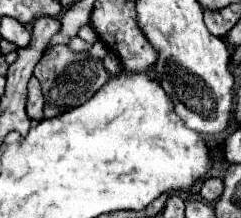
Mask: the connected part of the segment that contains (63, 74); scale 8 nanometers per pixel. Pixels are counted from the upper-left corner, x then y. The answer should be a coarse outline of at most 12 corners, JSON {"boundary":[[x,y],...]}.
{"boundary":[[57,45],[35,65],[45,117],[89,101],[103,61]]}

